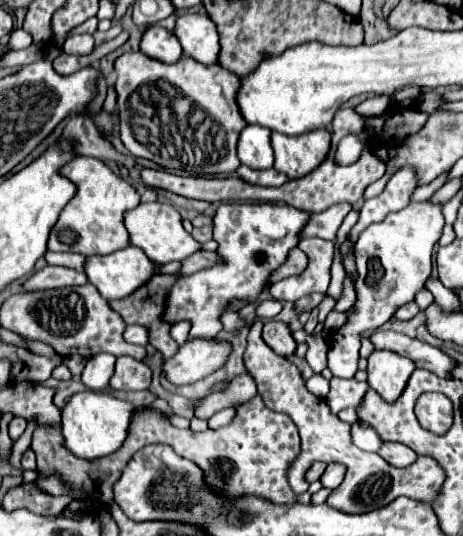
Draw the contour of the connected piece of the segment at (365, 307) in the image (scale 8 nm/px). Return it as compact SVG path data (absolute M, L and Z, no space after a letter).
M423 201L411 203L405 209L391 213L381 223L369 225L355 243L357 257L357 301L347 315L349 321L333 335L329 349L329 369L335 377L353 379L359 363L361 331L377 329L387 323L395 309L415 299L415 293L425 289L425 281L431 275L433 247L441 237L445 225L443 203Z

